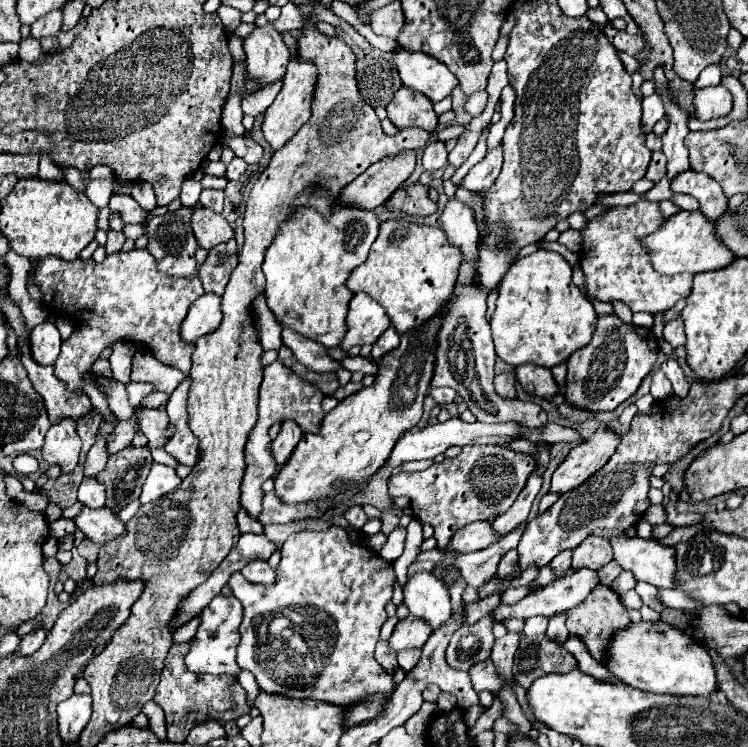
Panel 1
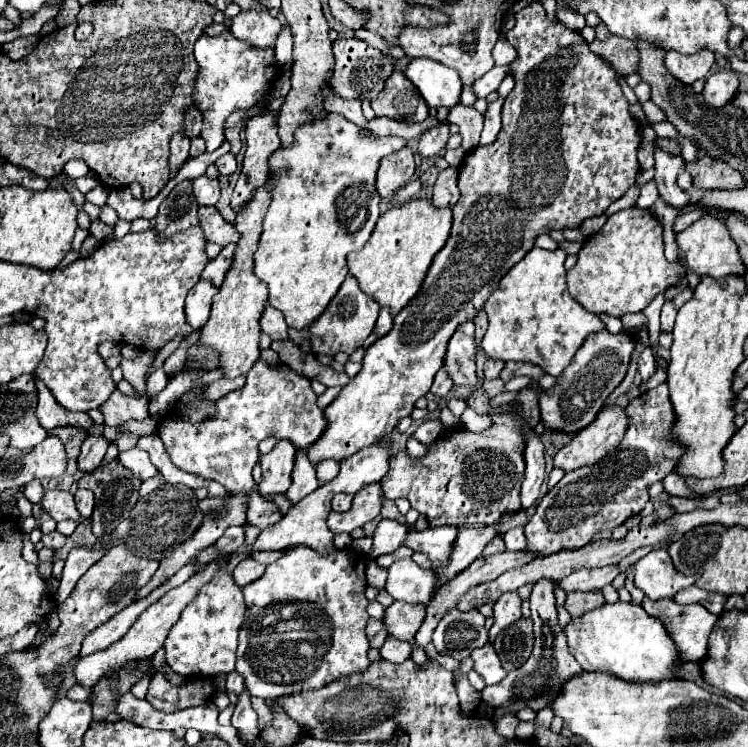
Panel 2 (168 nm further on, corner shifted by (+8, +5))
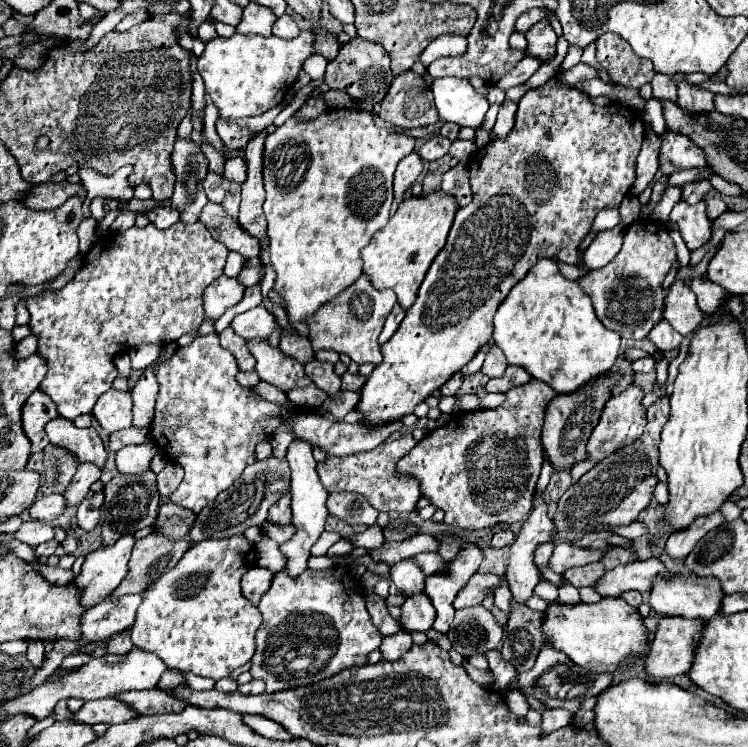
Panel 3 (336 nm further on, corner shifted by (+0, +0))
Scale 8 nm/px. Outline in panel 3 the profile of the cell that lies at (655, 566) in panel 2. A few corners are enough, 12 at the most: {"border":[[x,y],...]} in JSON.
{"border":[[655,576],[649,604],[661,616],[709,620],[719,612],[713,576]]}

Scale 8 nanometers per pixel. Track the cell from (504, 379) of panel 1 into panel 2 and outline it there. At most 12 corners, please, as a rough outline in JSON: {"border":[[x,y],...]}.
{"border":[[487,359],[483,367],[487,379],[497,379],[503,361]]}

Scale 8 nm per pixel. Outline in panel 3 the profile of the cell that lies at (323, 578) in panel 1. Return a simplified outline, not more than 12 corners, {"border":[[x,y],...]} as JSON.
{"border":[[349,568],[273,576],[249,668],[267,694],[367,664]]}

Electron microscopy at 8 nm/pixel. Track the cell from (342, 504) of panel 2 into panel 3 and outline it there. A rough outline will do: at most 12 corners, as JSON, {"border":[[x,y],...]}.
{"border":[[355,492],[329,494],[331,516],[373,526],[375,508]]}

